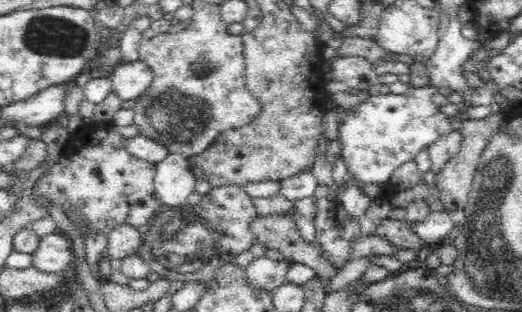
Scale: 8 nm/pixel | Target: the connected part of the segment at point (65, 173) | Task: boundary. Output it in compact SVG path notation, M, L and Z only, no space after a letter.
M113 123L104 126L83 124L79 127L76 132L70 135L68 142L62 146L59 161L36 180L36 185L32 189L32 197L37 203L41 205L49 203L51 207L63 212L72 224L77 224L79 228L91 228L83 229L80 236L83 239L86 259L93 275L99 279L99 283L109 281L109 278L103 280L97 276L97 262L105 255L108 235L121 225L135 228L149 225L162 205L153 183L157 164L131 156L126 147L128 139L121 133L115 133L113 128Z

